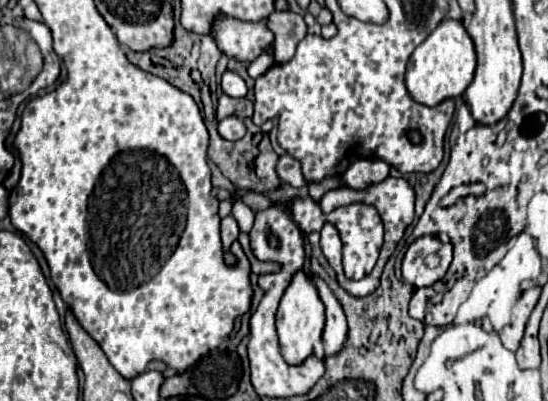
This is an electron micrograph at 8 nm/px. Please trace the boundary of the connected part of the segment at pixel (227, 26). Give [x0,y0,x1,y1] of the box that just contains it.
[214,18,274,62]

